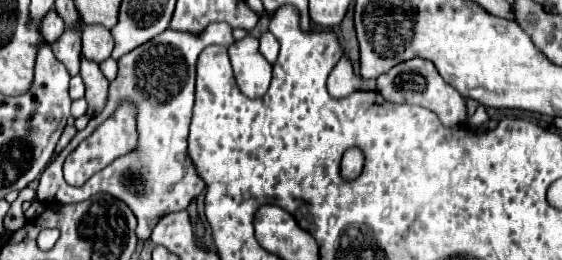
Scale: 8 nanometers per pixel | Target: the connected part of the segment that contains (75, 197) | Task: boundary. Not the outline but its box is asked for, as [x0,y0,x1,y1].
[38,24,234,242]

